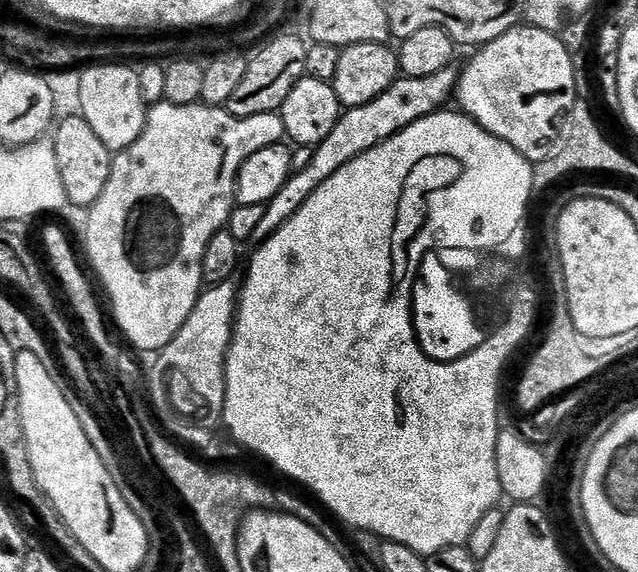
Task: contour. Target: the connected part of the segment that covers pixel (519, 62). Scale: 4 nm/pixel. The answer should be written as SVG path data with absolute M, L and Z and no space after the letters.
M521 24L512 30L507 30L502 36L498 36L498 40L487 42L485 46L479 47L473 54L476 55L465 66L462 66L460 81L456 83L454 98L457 103L460 101L459 109L467 114L468 117L474 119L482 129L490 131L491 134L498 136L506 144L510 144L521 156L528 159L529 162L535 164L546 160L556 148L556 141L560 137L561 123L578 101L578 95L576 95L576 66L574 64L576 62L570 52L564 47L561 35L551 30L543 30L537 26Z

